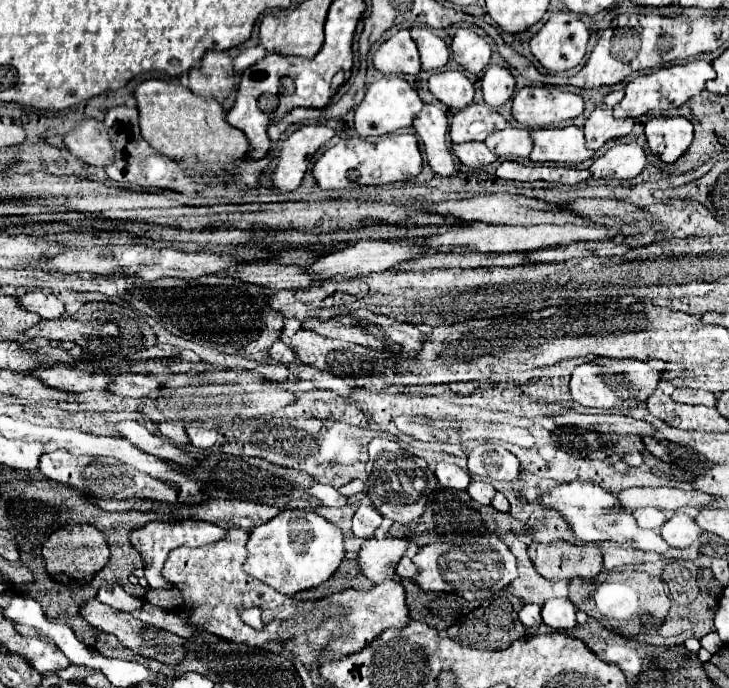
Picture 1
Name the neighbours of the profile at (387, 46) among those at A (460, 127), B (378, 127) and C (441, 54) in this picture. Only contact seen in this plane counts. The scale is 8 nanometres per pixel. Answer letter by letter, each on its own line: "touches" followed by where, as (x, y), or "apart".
A: apart
B: touches (390, 73)
C: touches (416, 48)

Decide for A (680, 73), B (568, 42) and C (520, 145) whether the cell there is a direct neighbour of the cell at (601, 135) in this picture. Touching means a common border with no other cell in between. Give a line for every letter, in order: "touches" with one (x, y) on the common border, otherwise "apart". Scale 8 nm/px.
A: touches (614, 107)
B: apart
C: apart

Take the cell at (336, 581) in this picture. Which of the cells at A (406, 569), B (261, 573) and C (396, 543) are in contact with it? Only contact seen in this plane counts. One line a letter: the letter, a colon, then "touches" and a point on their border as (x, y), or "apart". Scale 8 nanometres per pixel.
A: apart
B: touches (323, 582)
C: touches (364, 574)

